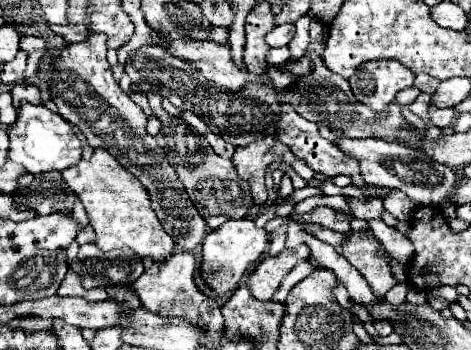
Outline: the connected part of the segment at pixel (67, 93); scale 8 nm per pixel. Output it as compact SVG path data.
M91 32L91 38L63 48L61 56L51 68L51 100L57 104L59 114L85 134L89 146L105 148L131 174L137 174L137 178L145 182L145 188L153 198L153 210L157 212L157 218L161 218L163 230L169 232L181 248L189 252L201 246L207 234L205 218L189 200L183 182L157 146L155 136L147 132L147 116L143 110L113 80L113 72L107 62L105 34Z

